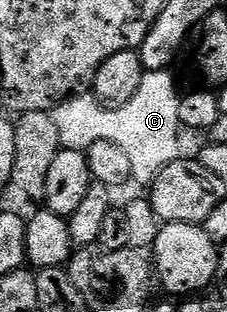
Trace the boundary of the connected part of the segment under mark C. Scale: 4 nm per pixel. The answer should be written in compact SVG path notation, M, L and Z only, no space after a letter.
M155 69L144 72L141 87L137 87L137 95L125 103L125 107L106 109L90 92L80 93L62 101L50 110L53 123L57 123L59 144L64 149L84 152L93 143L117 143L125 156L129 158L131 176L143 187L150 186L157 174L169 167L169 163L180 160L179 133L179 98L181 89L175 86L174 72Z

